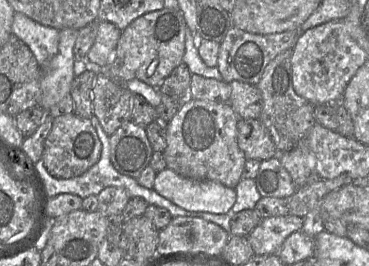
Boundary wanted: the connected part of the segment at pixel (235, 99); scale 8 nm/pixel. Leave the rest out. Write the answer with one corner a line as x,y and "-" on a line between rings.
241,81
229,83
231,95
228,101
240,119
259,119
262,110
262,96
256,85

